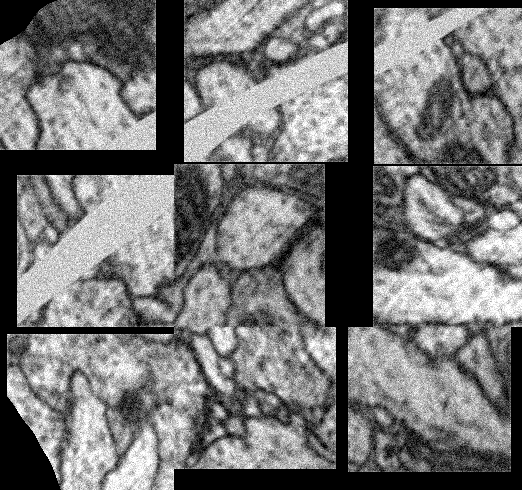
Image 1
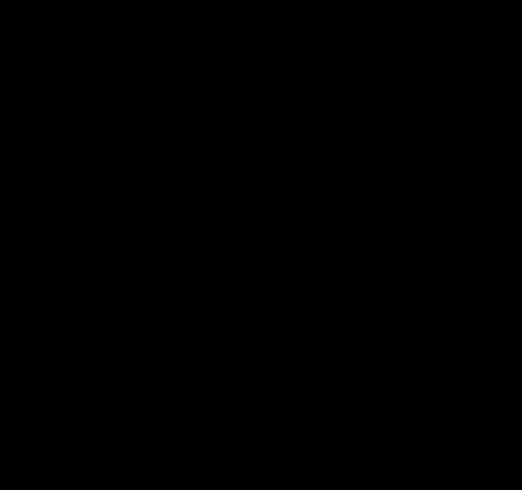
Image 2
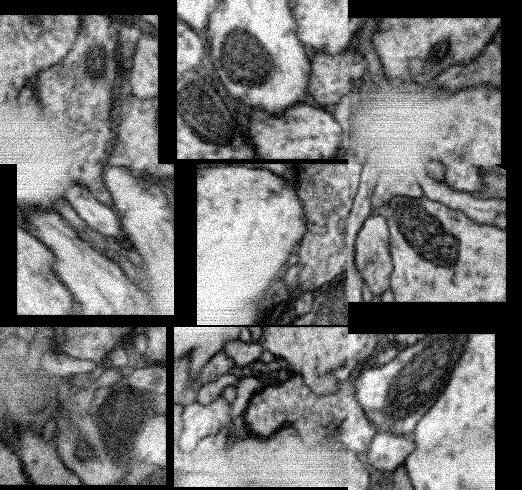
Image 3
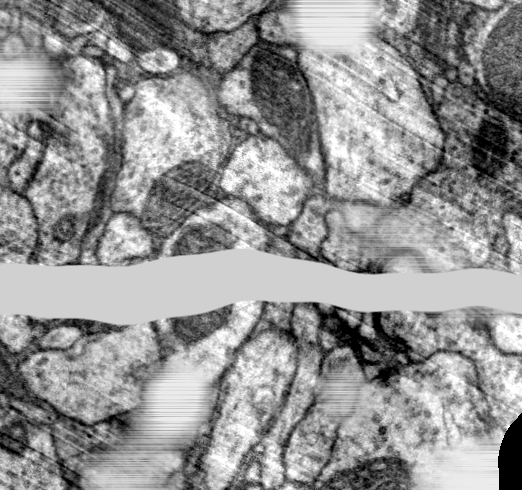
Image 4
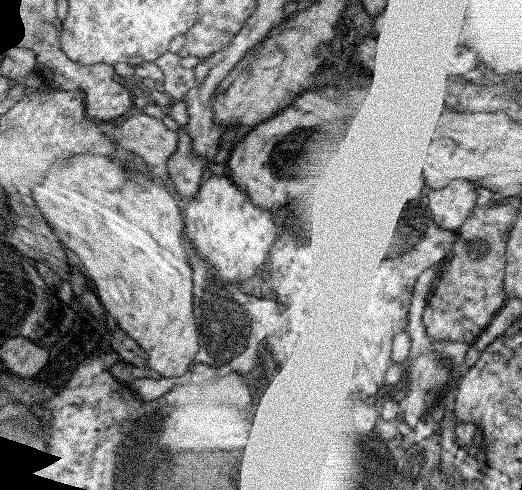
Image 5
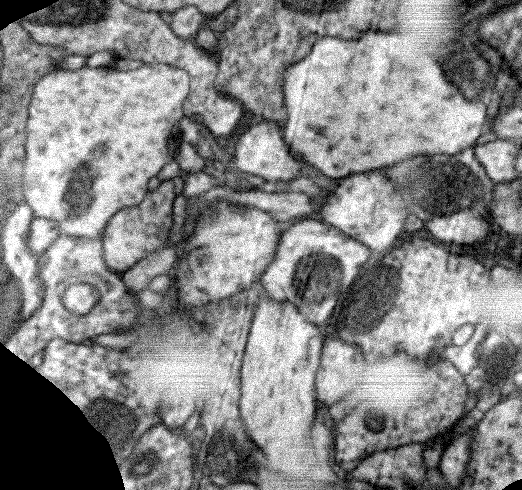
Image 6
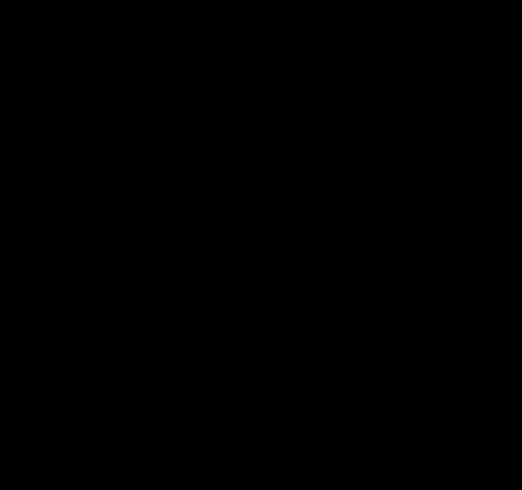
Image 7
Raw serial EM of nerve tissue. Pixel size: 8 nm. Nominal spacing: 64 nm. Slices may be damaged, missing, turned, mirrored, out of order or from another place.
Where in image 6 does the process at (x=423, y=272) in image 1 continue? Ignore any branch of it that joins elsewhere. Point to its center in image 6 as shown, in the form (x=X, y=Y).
(x=318, y=259)

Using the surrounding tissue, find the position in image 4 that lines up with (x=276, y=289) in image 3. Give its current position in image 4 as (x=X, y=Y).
(x=428, y=77)

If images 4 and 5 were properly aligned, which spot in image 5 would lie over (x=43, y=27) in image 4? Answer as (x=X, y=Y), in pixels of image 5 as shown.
(x=439, y=453)

